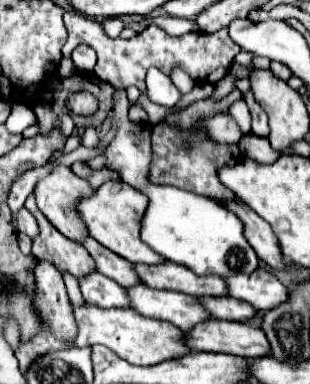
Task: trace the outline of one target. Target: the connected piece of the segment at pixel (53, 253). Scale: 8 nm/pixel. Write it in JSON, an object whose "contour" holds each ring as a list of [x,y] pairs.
{"contour":[[[28,196],[26,208],[34,214],[40,226],[40,234],[34,238],[32,254],[38,260],[52,262],[60,272],[68,272],[74,278],[82,280],[82,276],[88,276],[90,272],[96,272],[96,264],[92,256],[86,252],[82,244],[76,244],[74,240],[62,236],[48,220],[38,212],[38,206],[34,204],[34,196]]]}

